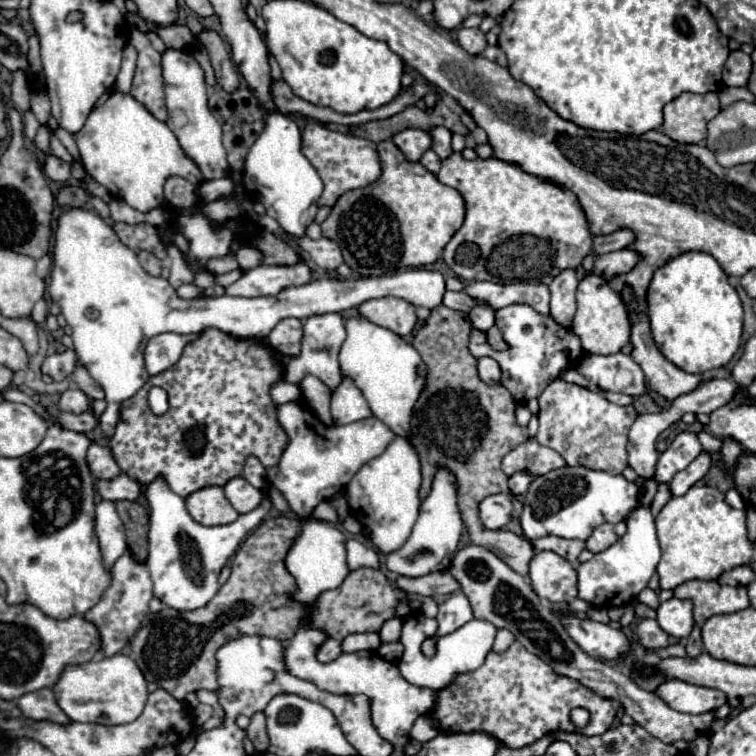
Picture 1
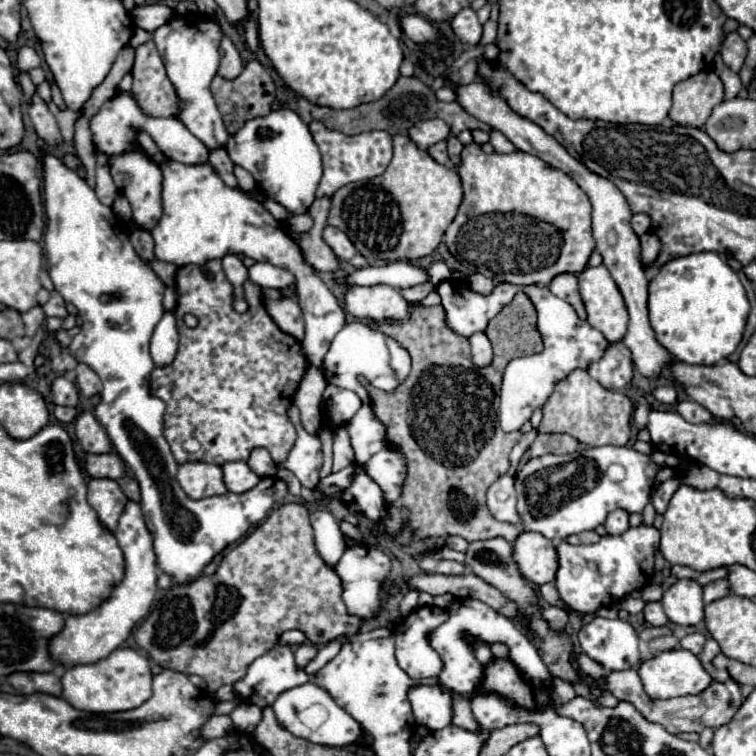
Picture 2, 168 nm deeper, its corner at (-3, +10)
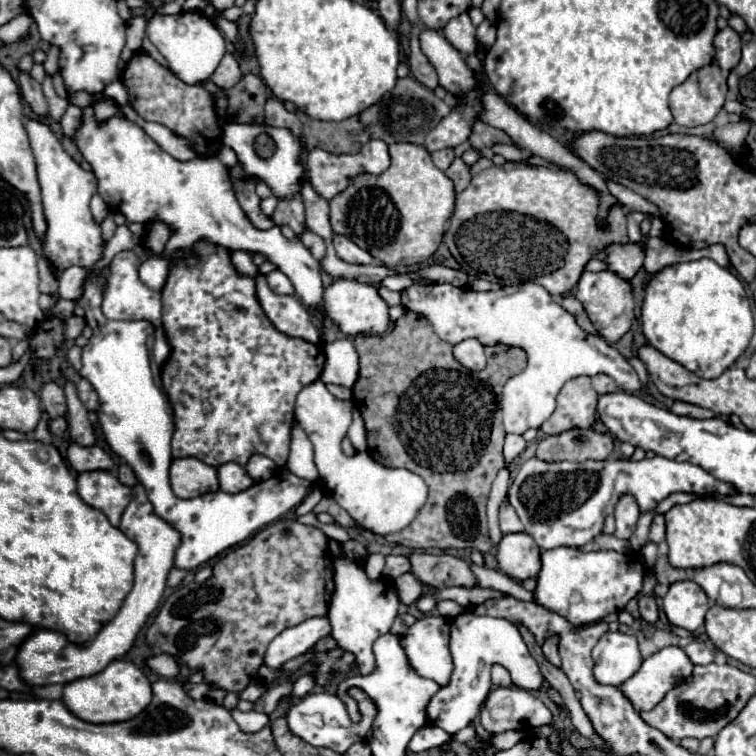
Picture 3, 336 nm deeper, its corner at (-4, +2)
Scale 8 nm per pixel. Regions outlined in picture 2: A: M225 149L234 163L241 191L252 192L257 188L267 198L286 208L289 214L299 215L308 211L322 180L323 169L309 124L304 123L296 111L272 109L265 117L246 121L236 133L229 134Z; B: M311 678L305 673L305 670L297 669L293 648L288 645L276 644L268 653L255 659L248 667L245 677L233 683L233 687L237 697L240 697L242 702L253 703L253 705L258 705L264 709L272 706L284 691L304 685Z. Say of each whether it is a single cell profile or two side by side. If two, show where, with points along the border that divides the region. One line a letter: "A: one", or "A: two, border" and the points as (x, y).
A: two, border (235, 166), (242, 166), (253, 177), (257, 187)
B: one

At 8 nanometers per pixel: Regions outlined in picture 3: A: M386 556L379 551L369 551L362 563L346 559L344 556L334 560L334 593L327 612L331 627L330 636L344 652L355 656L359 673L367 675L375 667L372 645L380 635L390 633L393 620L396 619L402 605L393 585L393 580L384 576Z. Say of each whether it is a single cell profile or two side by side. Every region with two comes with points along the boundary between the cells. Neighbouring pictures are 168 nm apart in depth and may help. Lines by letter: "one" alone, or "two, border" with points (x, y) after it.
A: two, border (362, 562), (366, 574), (372, 580), (381, 575), (383, 576)

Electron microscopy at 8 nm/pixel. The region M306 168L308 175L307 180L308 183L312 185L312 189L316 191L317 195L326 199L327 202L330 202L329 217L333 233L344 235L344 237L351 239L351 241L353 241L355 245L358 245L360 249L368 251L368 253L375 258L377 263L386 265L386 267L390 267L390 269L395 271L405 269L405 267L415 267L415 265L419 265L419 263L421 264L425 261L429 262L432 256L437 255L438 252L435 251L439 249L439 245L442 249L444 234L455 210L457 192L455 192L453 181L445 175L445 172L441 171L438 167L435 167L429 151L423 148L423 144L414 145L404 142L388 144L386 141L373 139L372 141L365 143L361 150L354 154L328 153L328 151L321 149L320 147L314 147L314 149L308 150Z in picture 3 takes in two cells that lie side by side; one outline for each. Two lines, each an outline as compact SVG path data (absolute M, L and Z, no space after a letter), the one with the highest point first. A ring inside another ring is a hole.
M379 139L368 141L358 153L354 154L328 153L320 147L314 147L308 150L306 158L308 183L312 185L317 195L326 199L327 202L330 202L335 195L345 191L355 177L362 176L362 174L381 175L389 166L391 166L389 144Z
M397 142L389 144L389 154L391 158L391 166L387 168L386 171L383 171L381 175L371 176L370 174L362 174L362 176L357 176L353 181L347 186L347 189L339 195L335 195L333 199L330 201L330 222L332 231L334 234L344 235L344 237L348 237L358 245L360 249L364 249L364 251L368 251L368 253L375 258L377 263L386 265L386 267L390 267L393 270L401 270L405 269L405 267L415 267L415 265L419 265L419 263L424 263L425 261L429 262L430 258L434 255L437 255L437 249L442 249L443 247L443 238L446 232L446 228L450 222L450 219L455 210L455 202L456 202L456 194L455 186L453 181L445 175L445 172L441 171L438 167L435 167L433 161L431 159L431 155L427 149L423 148L422 145L414 145L411 143Z

